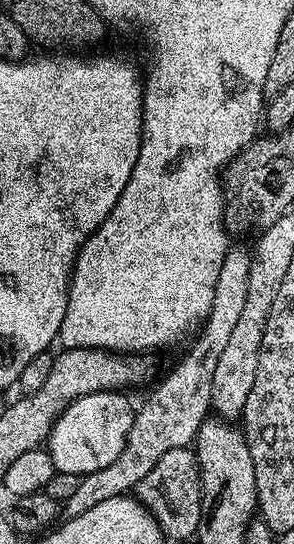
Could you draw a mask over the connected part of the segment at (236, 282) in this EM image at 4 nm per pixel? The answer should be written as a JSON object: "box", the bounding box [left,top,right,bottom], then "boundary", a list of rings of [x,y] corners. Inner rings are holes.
{"box":[63,247,251,517],"boundary":[[[230,247],[219,270],[218,281],[215,282],[211,310],[196,333],[198,336],[195,342],[178,364],[161,381],[156,381],[157,389],[142,402],[141,408],[139,404],[134,411],[133,425],[119,458],[115,458],[111,466],[103,466],[103,470],[95,470],[95,474],[81,477],[75,494],[63,502],[66,517],[87,514],[87,510],[99,506],[99,502],[107,502],[107,498],[132,493],[137,484],[143,482],[147,474],[151,474],[155,462],[159,462],[167,450],[186,448],[196,439],[199,426],[211,412],[211,381],[219,356],[245,305],[250,262],[251,254],[247,248]]]}

